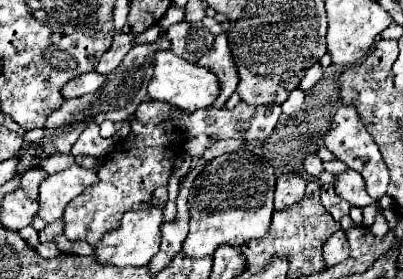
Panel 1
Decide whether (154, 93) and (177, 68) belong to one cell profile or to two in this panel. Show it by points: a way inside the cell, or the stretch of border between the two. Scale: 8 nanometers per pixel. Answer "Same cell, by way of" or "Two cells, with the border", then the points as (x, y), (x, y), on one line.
Same cell, by way of (165, 81)

